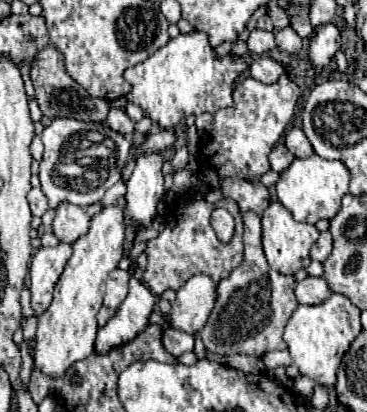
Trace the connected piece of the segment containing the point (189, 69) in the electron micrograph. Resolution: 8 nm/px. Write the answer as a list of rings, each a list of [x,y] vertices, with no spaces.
[[[194,31],[194,33],[188,33],[188,35],[180,35],[176,39],[170,39],[166,47],[158,49],[146,61],[142,61],[134,67],[128,67],[124,71],[124,79],[132,85],[132,91],[126,97],[128,97],[130,103],[142,107],[146,117],[156,121],[162,129],[174,129],[190,113],[194,113],[194,115],[200,115],[200,113],[206,113],[206,111],[216,113],[218,109],[230,107],[234,103],[232,101],[234,81],[246,69],[248,69],[248,65],[242,57],[216,57],[214,49],[208,43],[208,37],[204,33]]]

